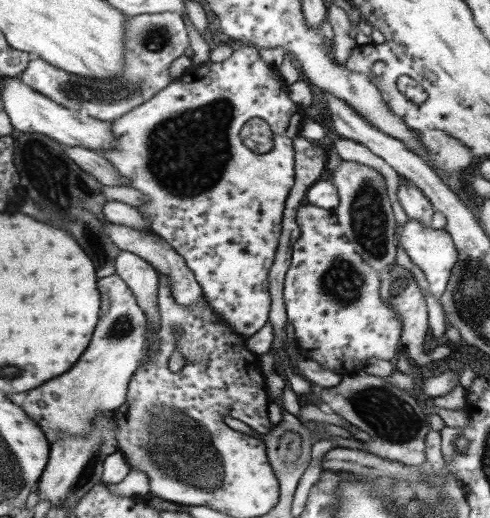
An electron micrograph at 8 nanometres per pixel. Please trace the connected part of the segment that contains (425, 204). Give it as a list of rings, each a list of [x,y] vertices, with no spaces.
[[[400,175],[399,178],[401,178],[401,181],[397,196],[408,218],[419,221],[425,226],[431,226],[431,217],[435,211],[431,201],[408,178]]]

